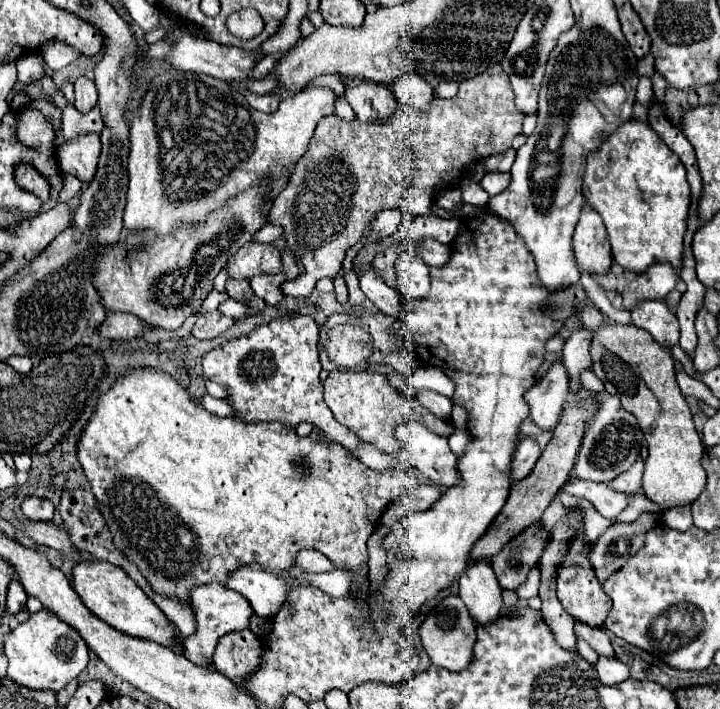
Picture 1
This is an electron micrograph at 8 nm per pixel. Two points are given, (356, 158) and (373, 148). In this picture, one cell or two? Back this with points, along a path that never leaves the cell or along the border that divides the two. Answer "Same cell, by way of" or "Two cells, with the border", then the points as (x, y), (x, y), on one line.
Same cell, by way of (364, 151)

